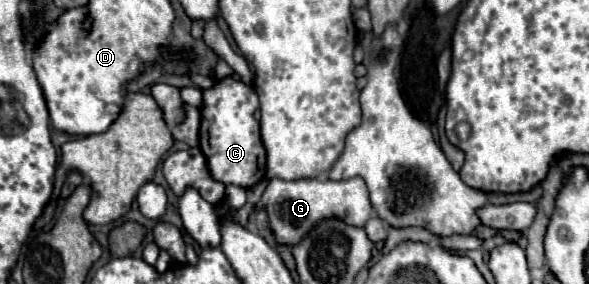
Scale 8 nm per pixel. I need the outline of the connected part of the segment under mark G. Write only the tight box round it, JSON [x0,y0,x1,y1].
[259,176,371,246]

